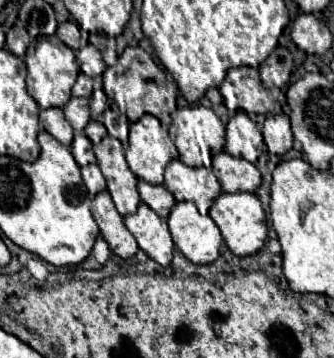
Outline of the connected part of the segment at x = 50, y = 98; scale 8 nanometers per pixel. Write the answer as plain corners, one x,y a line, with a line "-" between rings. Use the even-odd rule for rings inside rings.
42,36
28,46
24,62
28,66
28,76
26,76
28,94
38,102
40,108
52,108
52,106
60,108
70,100
70,90
80,72
74,58
74,50
70,50
66,44
62,44
54,36

